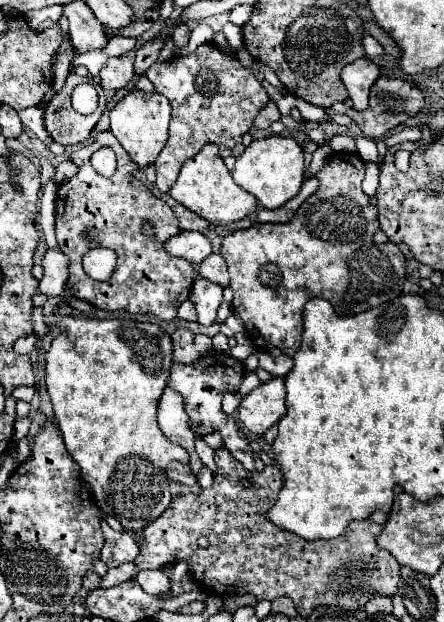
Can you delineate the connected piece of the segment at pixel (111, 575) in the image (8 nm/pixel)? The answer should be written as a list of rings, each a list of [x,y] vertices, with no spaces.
[[[124,563],[124,565],[116,567],[116,569],[110,569],[110,571],[106,573],[106,577],[102,579],[100,589],[108,589],[108,587],[114,587],[114,585],[118,585],[118,583],[128,581],[130,575],[132,575],[132,569],[134,569],[132,563]]]

